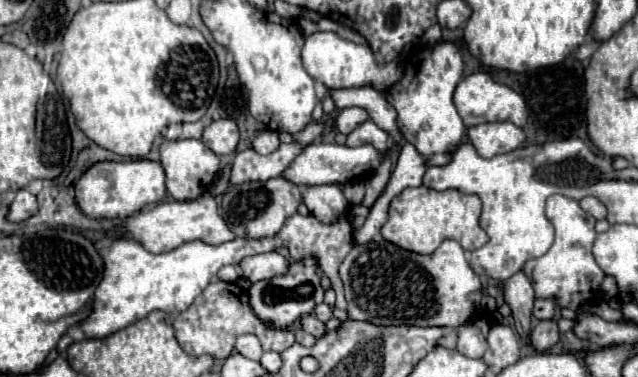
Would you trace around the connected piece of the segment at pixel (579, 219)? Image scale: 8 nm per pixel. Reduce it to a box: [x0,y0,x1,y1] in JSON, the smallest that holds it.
[532,194,604,310]

